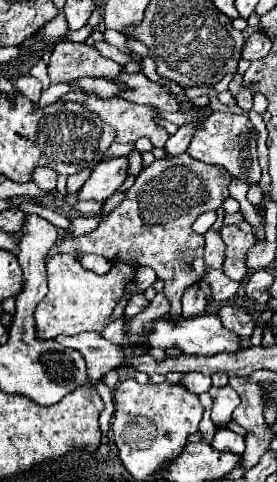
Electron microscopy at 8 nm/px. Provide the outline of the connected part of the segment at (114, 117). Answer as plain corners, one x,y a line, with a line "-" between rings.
78,90
66,94
62,100
78,100
88,110
94,110
106,124
110,124
116,130
116,142
120,144
136,142
138,138
146,136
156,148
162,148
168,138
166,130
154,122
150,106
138,106
122,98
104,100
96,94

